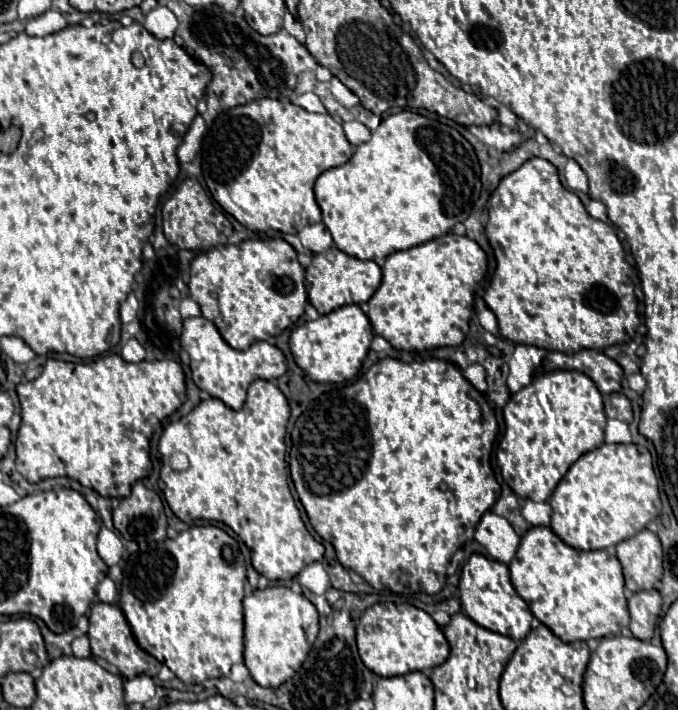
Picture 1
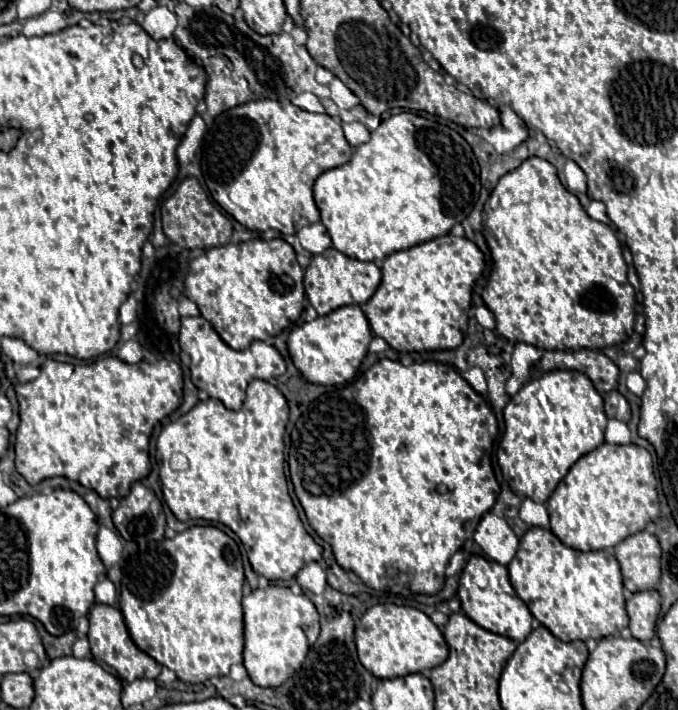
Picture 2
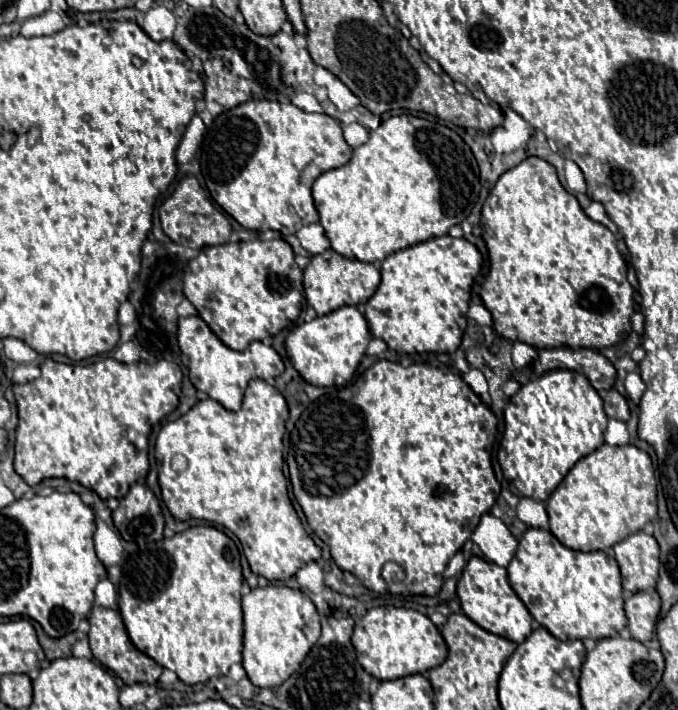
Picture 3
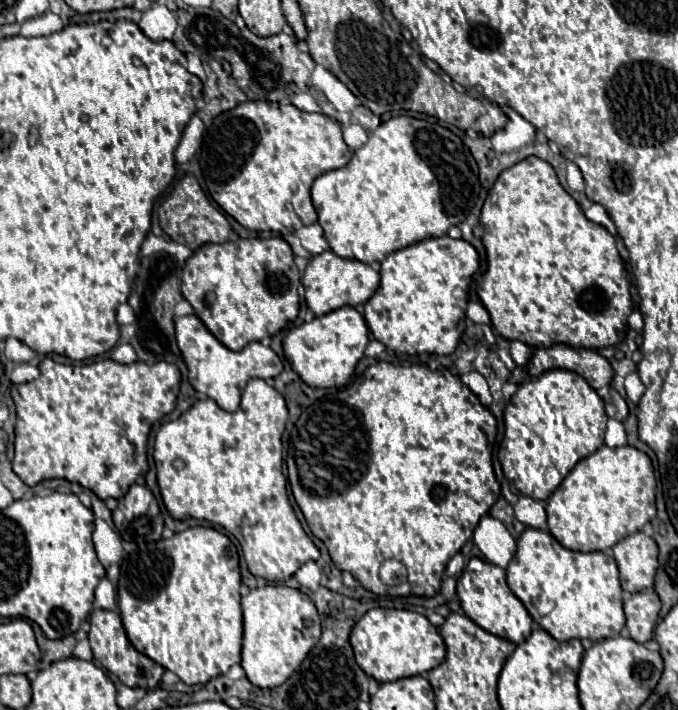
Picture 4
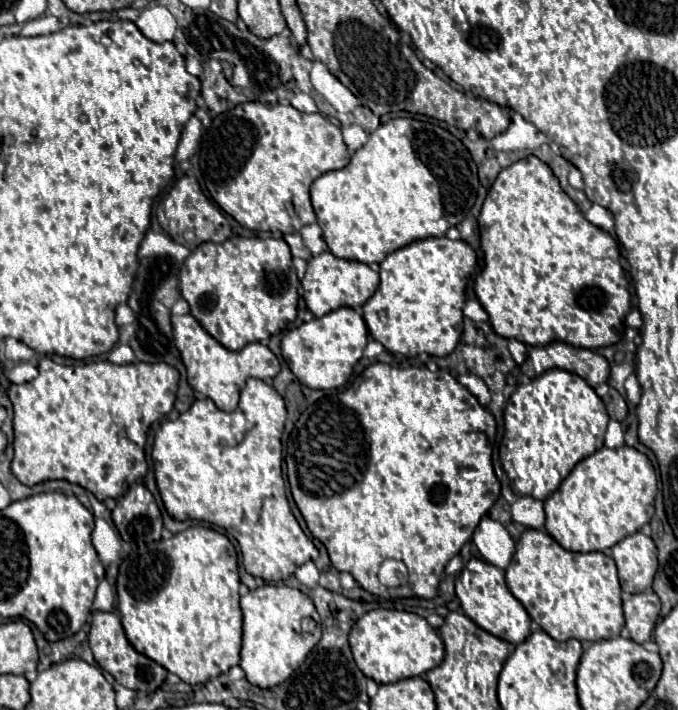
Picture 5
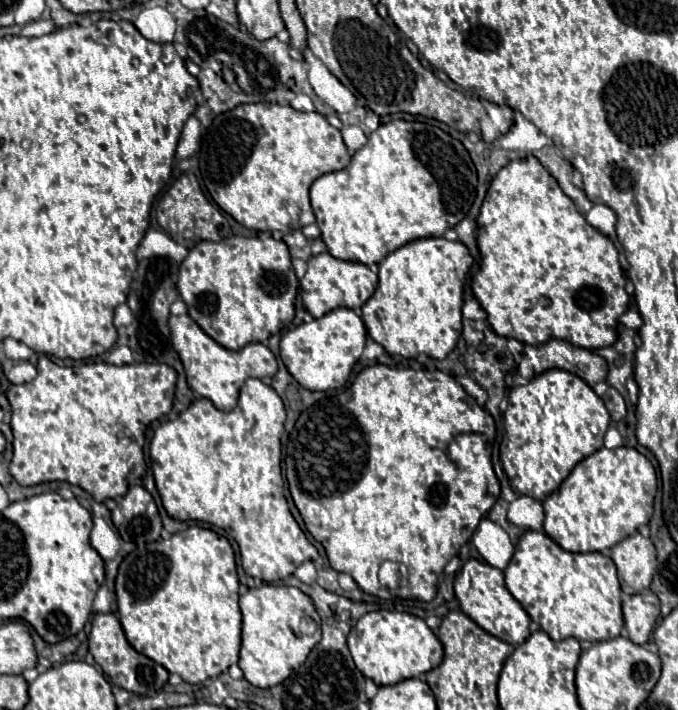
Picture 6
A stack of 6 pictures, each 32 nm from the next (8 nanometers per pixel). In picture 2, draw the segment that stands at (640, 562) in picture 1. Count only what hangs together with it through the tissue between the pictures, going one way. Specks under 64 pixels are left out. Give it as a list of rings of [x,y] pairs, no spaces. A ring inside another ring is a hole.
[[[642,530],[616,544],[616,560],[622,566],[624,588],[630,592],[652,590],[660,580],[660,542]]]

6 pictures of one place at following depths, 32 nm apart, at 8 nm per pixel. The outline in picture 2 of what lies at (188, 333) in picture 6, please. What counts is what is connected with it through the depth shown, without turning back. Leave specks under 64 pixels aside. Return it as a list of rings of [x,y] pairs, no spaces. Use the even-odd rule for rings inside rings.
[[[202,316],[198,318],[182,318],[182,330],[180,330],[180,348],[190,354],[190,372],[192,372],[192,382],[196,384],[198,390],[208,392],[212,398],[220,400],[226,408],[230,410],[240,410],[244,396],[246,396],[246,386],[254,380],[276,380],[286,372],[286,364],[282,354],[266,344],[266,342],[252,342],[246,350],[234,350],[224,340],[216,334],[212,324],[204,320]]]

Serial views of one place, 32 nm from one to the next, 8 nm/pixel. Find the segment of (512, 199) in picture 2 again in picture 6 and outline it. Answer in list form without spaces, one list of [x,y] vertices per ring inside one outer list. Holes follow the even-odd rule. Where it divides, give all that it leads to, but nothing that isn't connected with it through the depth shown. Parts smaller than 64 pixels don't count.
[[[536,156],[514,160],[494,176],[478,216],[478,248],[482,266],[472,280],[472,290],[498,336],[516,338],[522,344],[560,338],[588,350],[616,342],[620,316],[630,302],[618,250],[608,236],[586,222]]]

